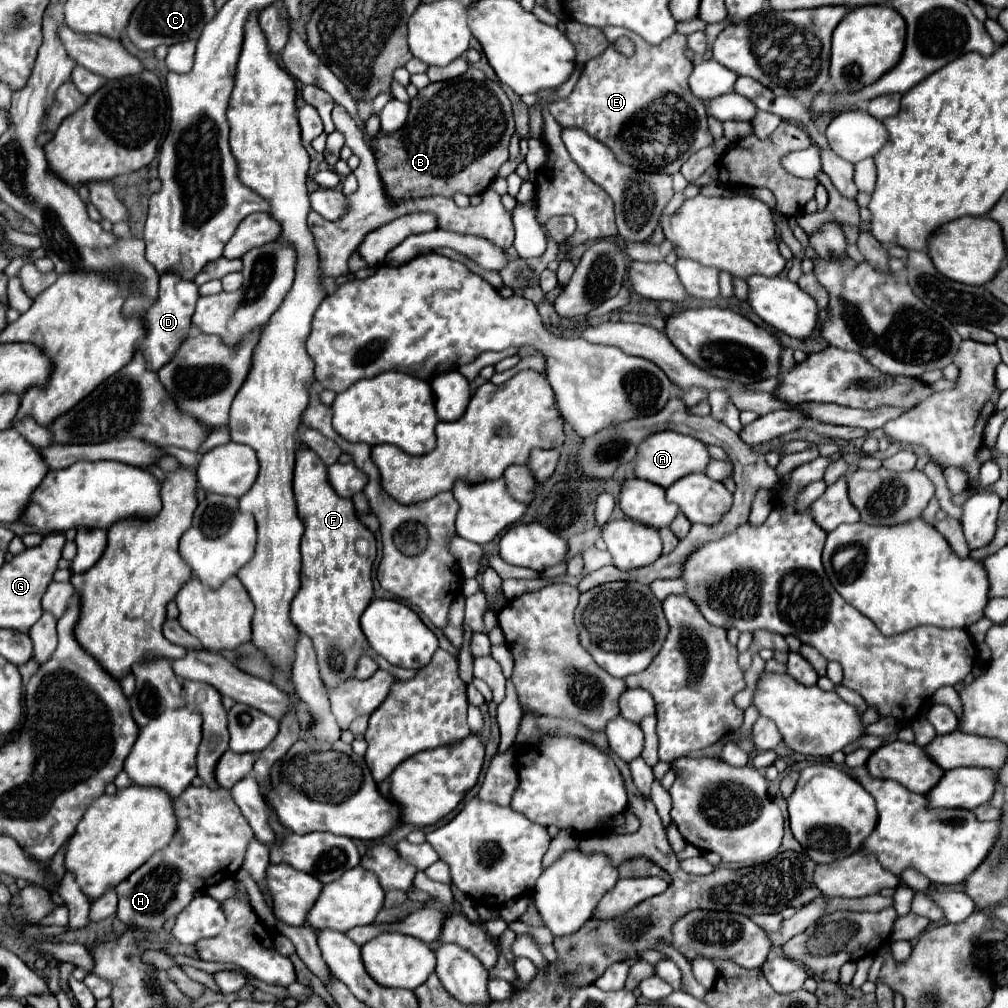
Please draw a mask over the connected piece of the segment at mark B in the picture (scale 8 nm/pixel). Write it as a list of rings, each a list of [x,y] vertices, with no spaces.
[[[470,67],[468,73],[440,83],[430,83],[430,87],[420,89],[410,103],[410,113],[406,125],[396,131],[396,135],[378,135],[376,141],[376,159],[380,177],[386,185],[386,191],[394,199],[410,197],[428,197],[442,195],[454,197],[454,193],[464,195],[482,195],[490,183],[496,179],[500,165],[508,159],[508,143],[514,133],[514,115],[506,93],[498,83],[490,81],[480,69]]]

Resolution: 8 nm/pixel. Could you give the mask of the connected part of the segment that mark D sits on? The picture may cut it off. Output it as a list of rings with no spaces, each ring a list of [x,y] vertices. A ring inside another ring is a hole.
[[[166,271],[160,275],[160,297],[158,297],[156,305],[152,305],[152,309],[148,311],[148,335],[146,335],[144,343],[140,345],[140,349],[146,357],[148,369],[158,371],[162,365],[172,361],[182,339],[190,333],[196,301],[198,301],[198,287],[194,281],[182,279],[176,271]]]

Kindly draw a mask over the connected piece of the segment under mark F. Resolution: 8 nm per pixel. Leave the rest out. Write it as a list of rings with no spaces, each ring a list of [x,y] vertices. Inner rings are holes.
[[[298,445],[296,451],[294,495],[306,531],[300,543],[300,589],[292,599],[290,617],[294,625],[312,639],[324,685],[338,685],[338,681],[352,677],[362,655],[364,635],[360,629],[360,615],[374,595],[370,571],[376,559],[376,539],[372,531],[358,521],[352,499],[334,493],[328,481],[328,469],[320,457],[302,445]],[[358,541],[362,541],[360,549]]]

